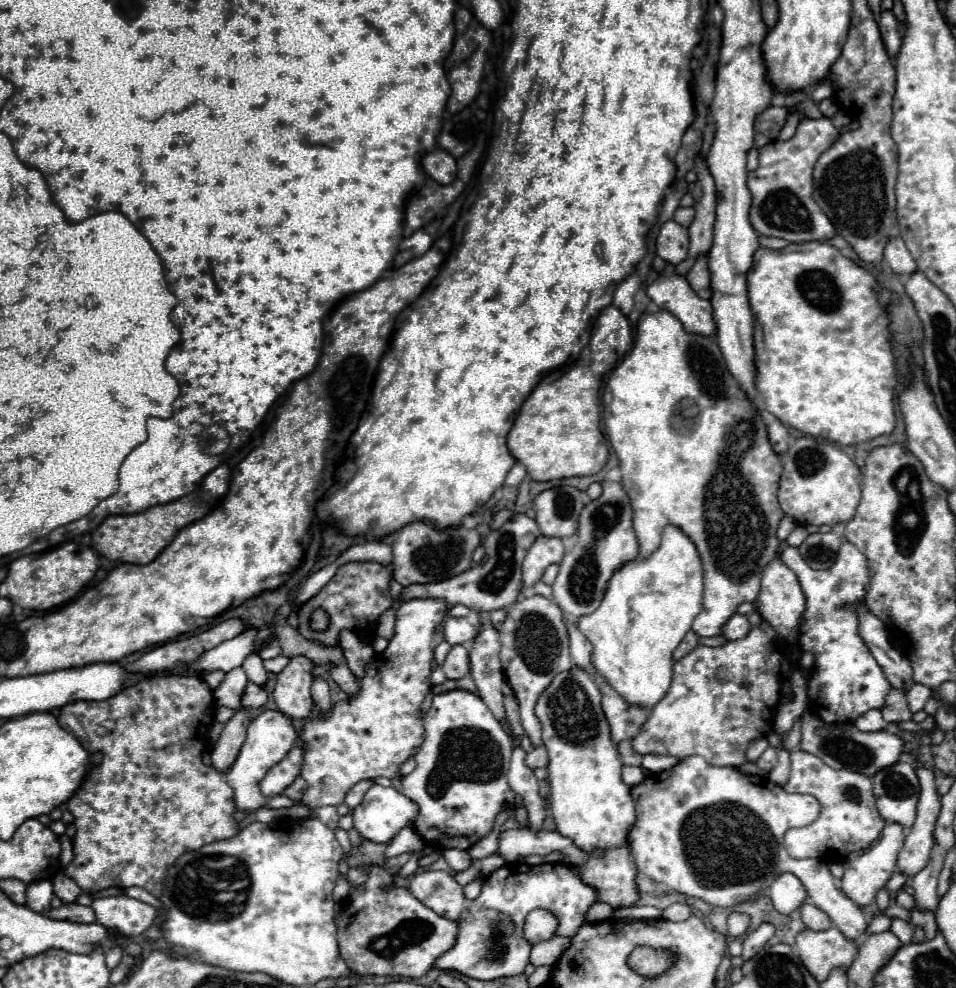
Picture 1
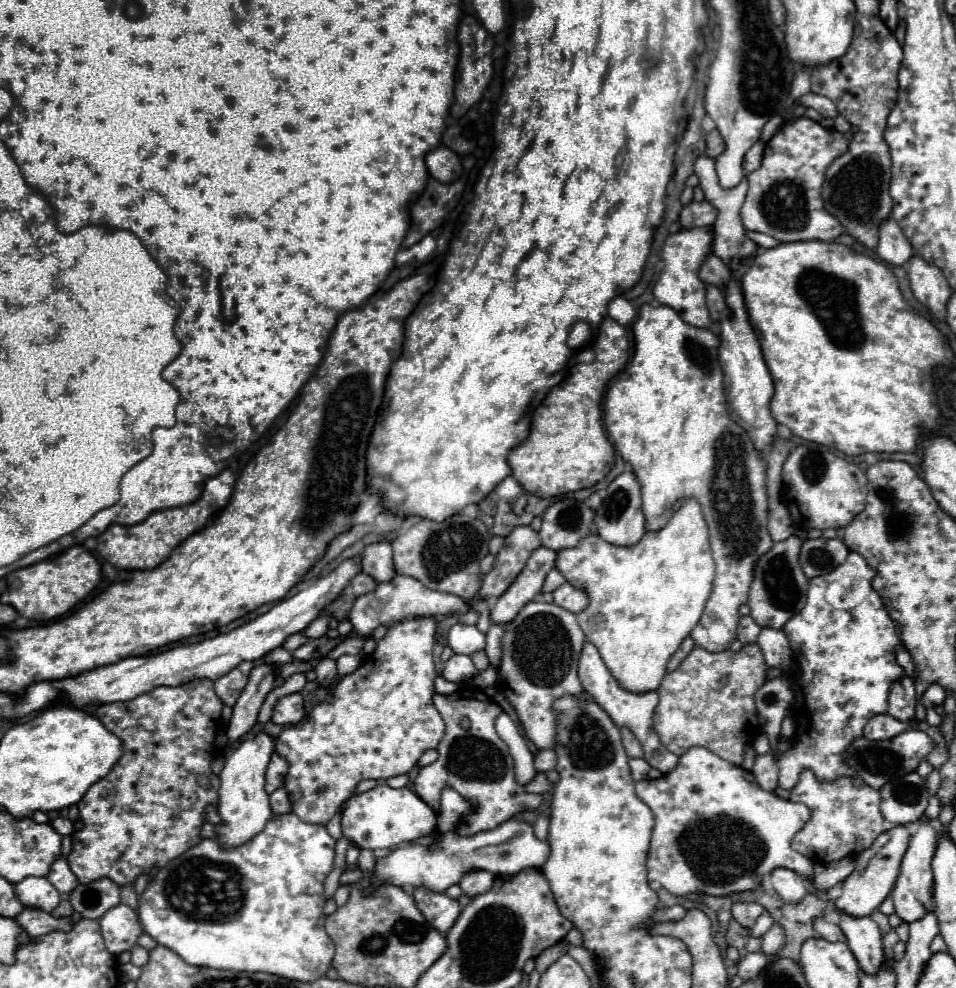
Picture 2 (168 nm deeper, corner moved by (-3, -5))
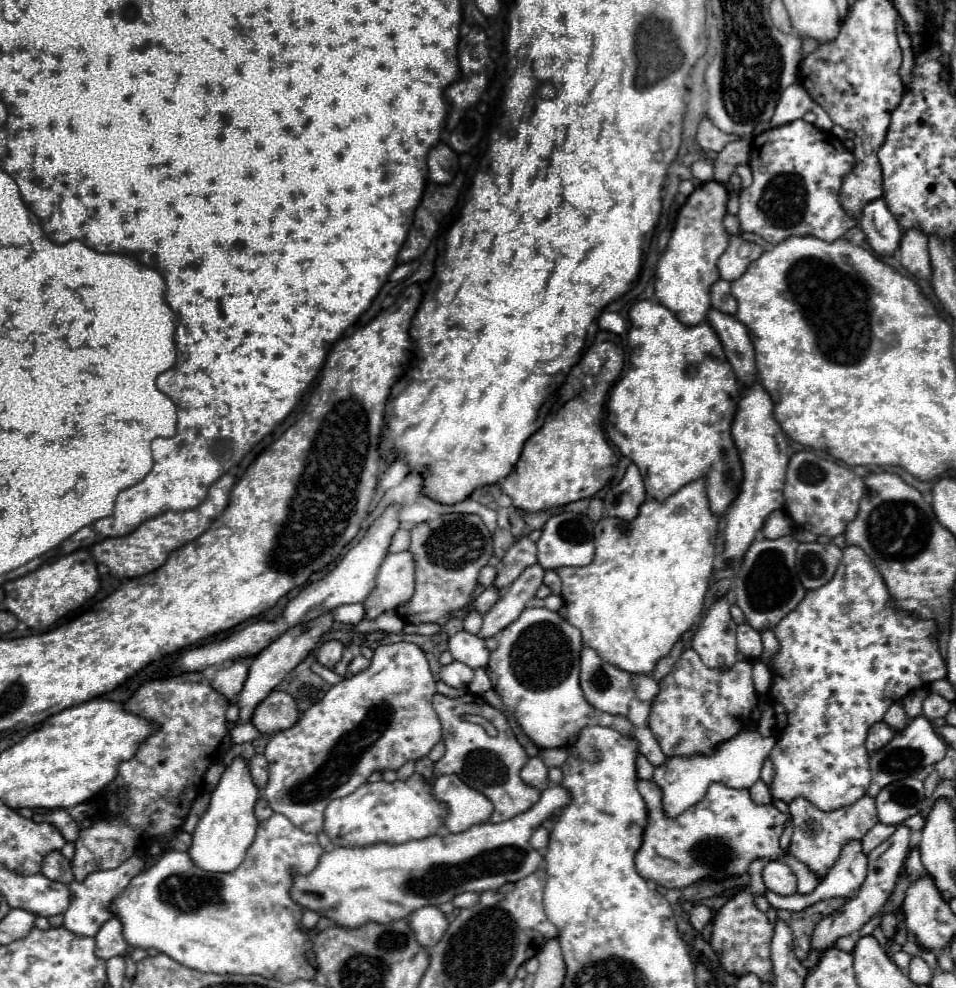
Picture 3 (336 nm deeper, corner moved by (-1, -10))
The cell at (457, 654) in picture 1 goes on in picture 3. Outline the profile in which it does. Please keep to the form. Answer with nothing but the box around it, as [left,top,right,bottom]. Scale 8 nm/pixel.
[439,661,473,687]

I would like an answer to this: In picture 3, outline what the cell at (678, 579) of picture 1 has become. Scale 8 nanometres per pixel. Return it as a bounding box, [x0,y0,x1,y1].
[555,481,719,675]

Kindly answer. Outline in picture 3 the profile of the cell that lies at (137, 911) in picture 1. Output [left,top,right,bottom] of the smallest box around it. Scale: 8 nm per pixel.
[95,917,127,961]

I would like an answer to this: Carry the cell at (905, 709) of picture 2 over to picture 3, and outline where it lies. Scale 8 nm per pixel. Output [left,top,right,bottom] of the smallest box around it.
[883,701,907,731]

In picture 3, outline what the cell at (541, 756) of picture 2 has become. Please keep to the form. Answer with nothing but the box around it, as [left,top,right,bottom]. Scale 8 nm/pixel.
[539,749,567,767]

